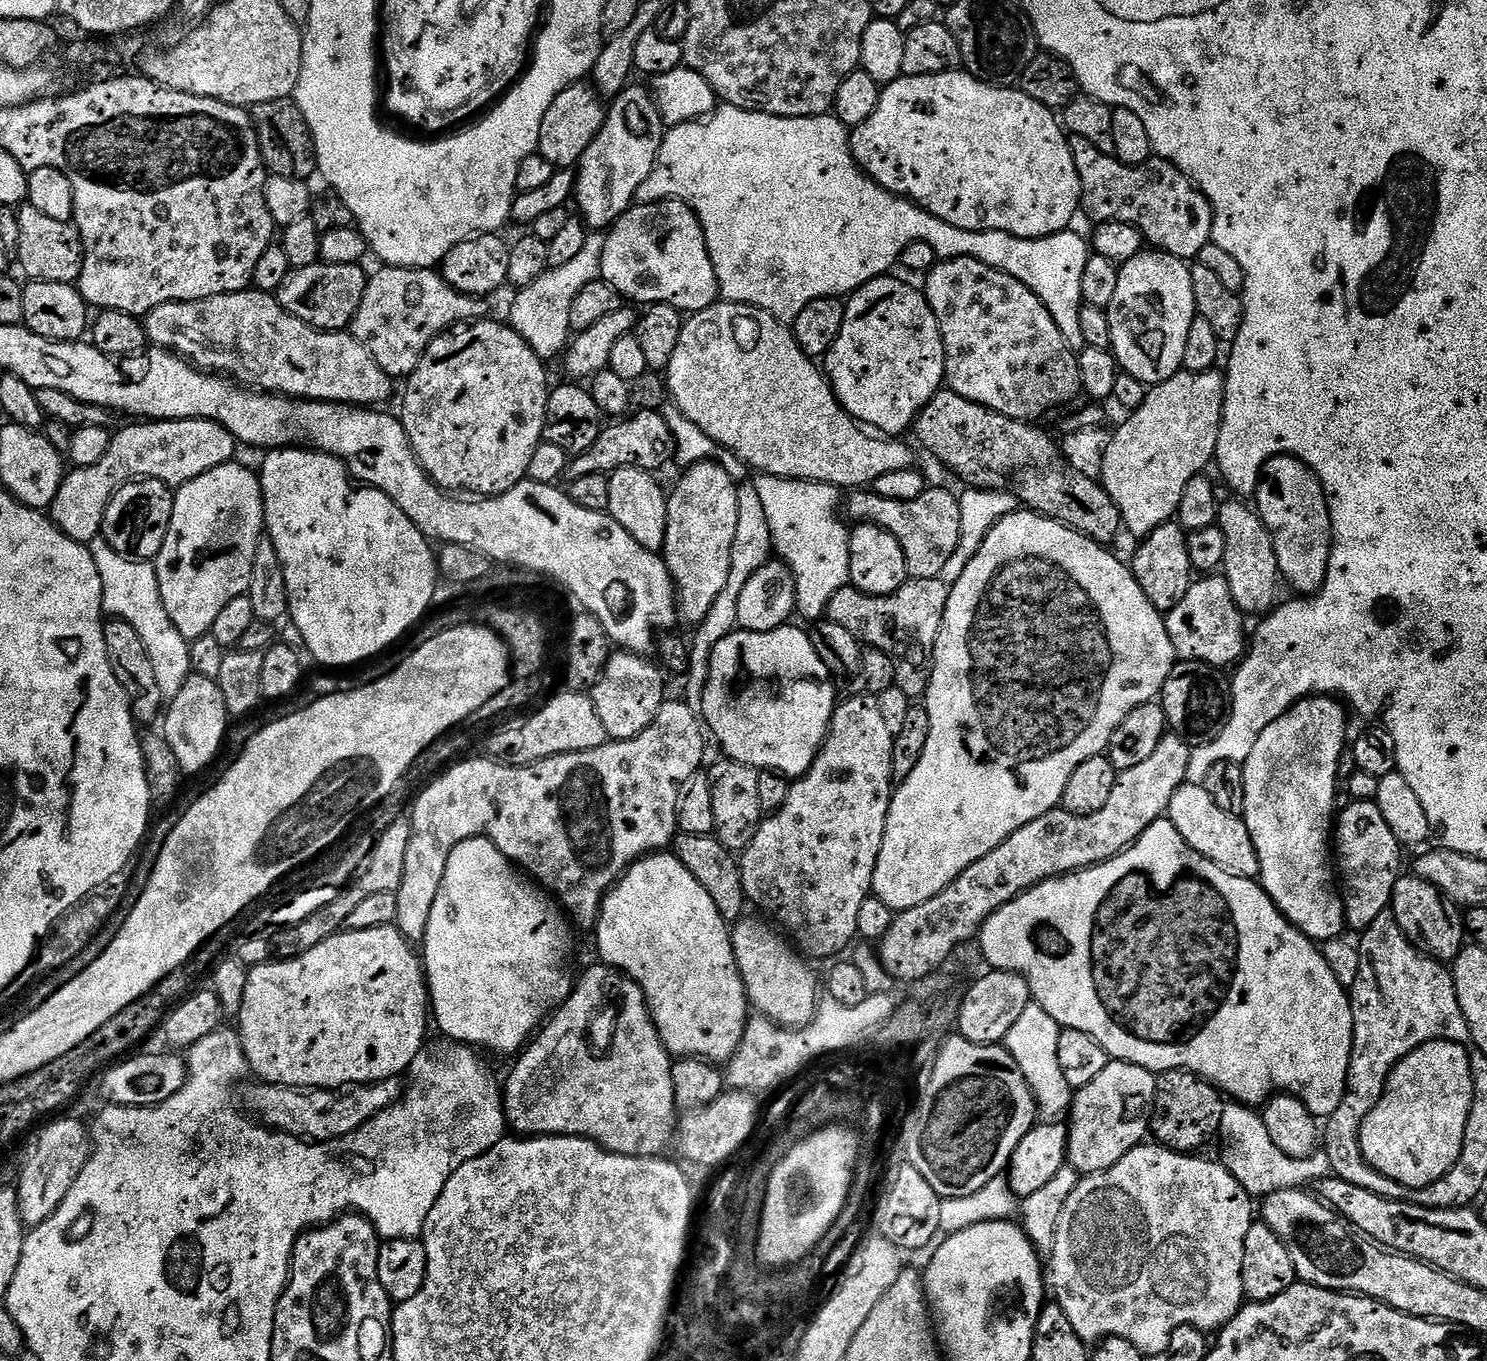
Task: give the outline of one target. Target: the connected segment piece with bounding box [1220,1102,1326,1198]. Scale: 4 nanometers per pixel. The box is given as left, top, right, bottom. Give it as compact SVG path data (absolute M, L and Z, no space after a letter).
M1239 1102L1225 1103L1220 1130L1223 1139L1226 1138L1232 1143L1232 1152L1222 1157L1223 1163L1228 1173L1253 1198L1267 1198L1287 1188L1303 1189L1305 1186L1315 1185L1317 1180L1323 1180L1326 1175L1326 1160L1323 1155L1317 1154L1309 1156L1306 1160L1299 1160L1282 1154L1282 1150L1274 1146L1270 1130L1266 1130L1263 1115L1249 1105Z

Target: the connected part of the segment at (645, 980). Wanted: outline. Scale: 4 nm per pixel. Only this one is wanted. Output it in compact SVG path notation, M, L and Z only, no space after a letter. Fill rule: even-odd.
M661 850L646 855L640 860L635 860L627 872L616 881L616 885L608 891L608 895L604 897L604 905L601 906L600 916L596 920L594 935L596 935L596 948L600 951L601 958L604 959L601 961L607 967L619 970L644 991L644 1000L648 1003L648 1013L652 1016L654 1026L660 1035L660 1041L663 1042L669 1056L706 1060L709 1064L717 1066L728 1064L739 1049L745 1025L750 1017L748 994L744 991L744 980L740 977L740 967L736 965L729 921L724 920L722 914L718 914L718 906L714 906L714 898L710 898L710 894L706 894L706 890L702 890L698 878L694 878L694 874L690 874L690 870L686 870L686 866L675 854L668 850Z

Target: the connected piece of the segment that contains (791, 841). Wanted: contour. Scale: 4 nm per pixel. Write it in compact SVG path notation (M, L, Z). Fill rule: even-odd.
M853 696L847 697L848 701L837 703L835 712L832 713L832 725L828 728L828 737L825 738L823 746L820 748L819 754L816 755L816 761L810 766L810 770L805 776L793 779L791 781L788 793L786 794L786 802L782 802L782 806L778 811L771 813L767 818L761 819L760 828L754 834L754 838L748 843L747 848L744 849L742 855L739 857L738 863L740 866L740 877L742 878L742 886L744 887L744 895L749 905L757 904L762 911L768 916L773 916L782 927L783 931L787 933L789 937L794 941L795 947L799 949L805 957L813 958L817 956L818 959L824 960L827 956L836 956L848 943L853 939L854 941L858 936L858 914L862 907L862 902L866 902L872 892L872 879L874 878L874 870L876 869L876 863L878 862L878 854L882 850L882 838L884 837L884 831L886 830L886 818L888 817L888 807L892 804L892 793L894 791L894 781L892 779L892 738L890 730L886 730L886 722L882 719L882 710L880 709L880 701L875 696Z

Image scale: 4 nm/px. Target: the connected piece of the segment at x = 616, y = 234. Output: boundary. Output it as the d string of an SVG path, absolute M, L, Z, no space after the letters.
M680 200L636 204L623 212L607 229L600 279L614 286L625 301L643 306L673 304L681 314L706 310L720 296L704 227L695 212Z

